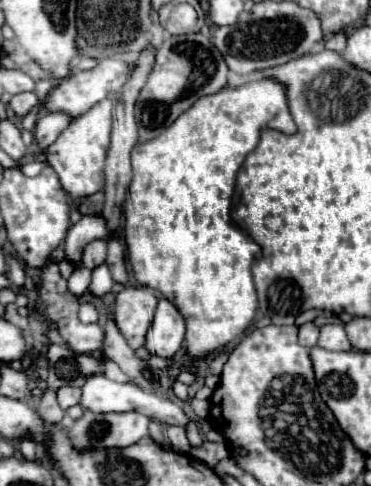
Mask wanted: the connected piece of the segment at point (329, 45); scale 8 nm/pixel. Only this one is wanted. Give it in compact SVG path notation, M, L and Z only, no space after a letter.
M335 33L333 37L329 37L325 41L325 49L333 49L333 51L339 51L339 53L343 53L345 45L347 45L347 35L345 33Z

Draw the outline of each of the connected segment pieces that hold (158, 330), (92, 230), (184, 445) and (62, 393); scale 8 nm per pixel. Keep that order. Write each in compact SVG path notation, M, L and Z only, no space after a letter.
M159 299L153 323L145 335L145 349L157 357L173 357L175 351L183 345L185 321L173 303Z
M81 217L79 223L75 223L65 239L65 259L69 259L75 267L81 265L83 249L91 239L105 239L107 227L103 217Z
M165 427L165 431L167 431L167 437L171 441L173 451L183 453L183 455L187 455L191 451L191 445L187 441L187 435L185 435L183 427Z
M61 387L61 389L57 389L57 401L59 401L61 409L69 409L71 405L77 405L79 395L81 395L81 391L77 387Z

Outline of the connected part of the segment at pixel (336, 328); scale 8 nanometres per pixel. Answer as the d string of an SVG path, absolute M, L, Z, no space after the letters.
M341 323L323 325L317 345L323 349L329 349L329 351L349 351L351 349L351 343L349 343L347 333Z

